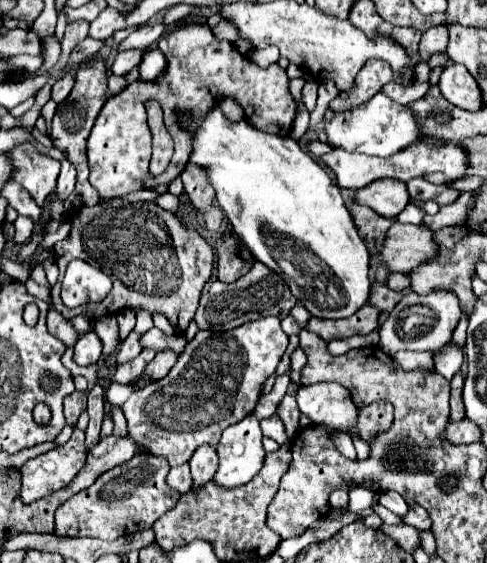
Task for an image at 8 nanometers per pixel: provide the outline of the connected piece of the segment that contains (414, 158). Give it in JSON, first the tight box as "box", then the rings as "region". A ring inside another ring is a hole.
{"box":[321,144,469,190],"region":[[[417,144],[417,146],[409,146],[409,150],[401,150],[401,154],[389,156],[389,158],[379,158],[379,156],[367,156],[367,154],[351,154],[345,150],[333,150],[325,156],[321,156],[321,160],[335,172],[337,182],[341,188],[347,190],[359,190],[363,186],[369,186],[371,182],[379,180],[379,178],[395,178],[395,180],[403,180],[409,182],[415,176],[425,176],[429,182],[437,182],[437,184],[451,184],[455,180],[459,180],[461,176],[467,174],[469,170],[469,154],[461,144]]]}

